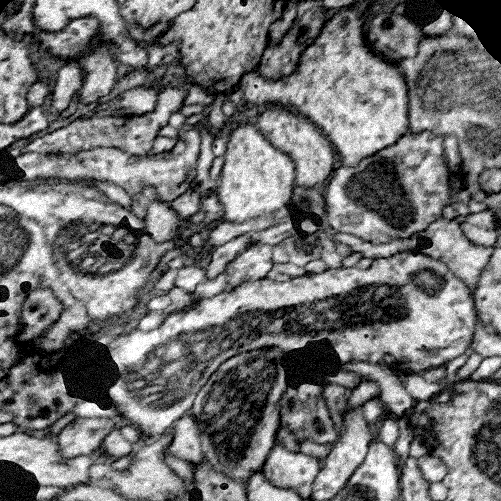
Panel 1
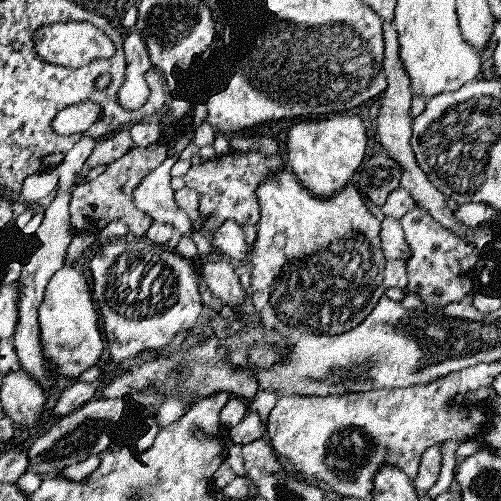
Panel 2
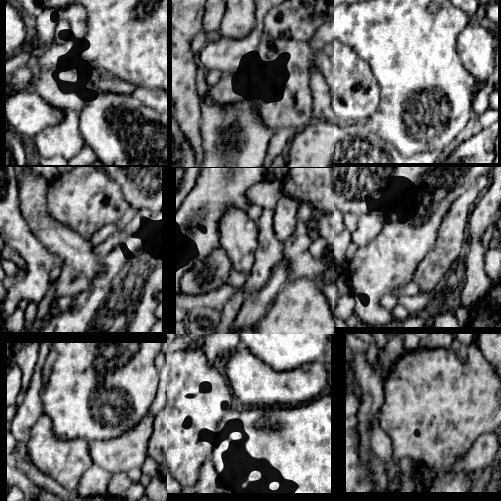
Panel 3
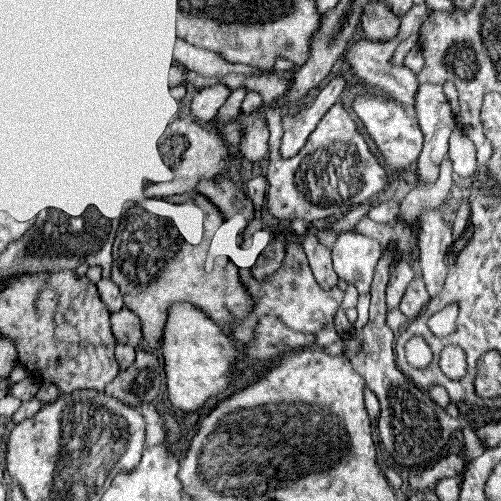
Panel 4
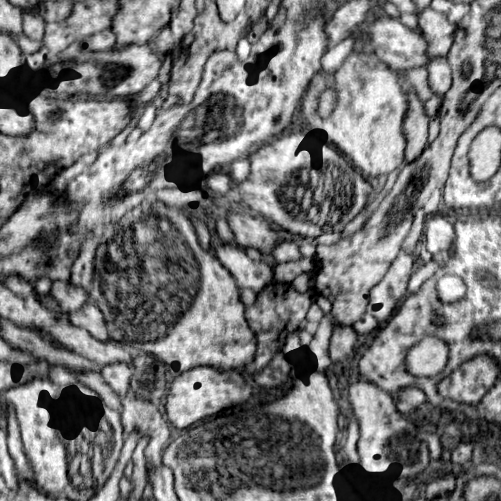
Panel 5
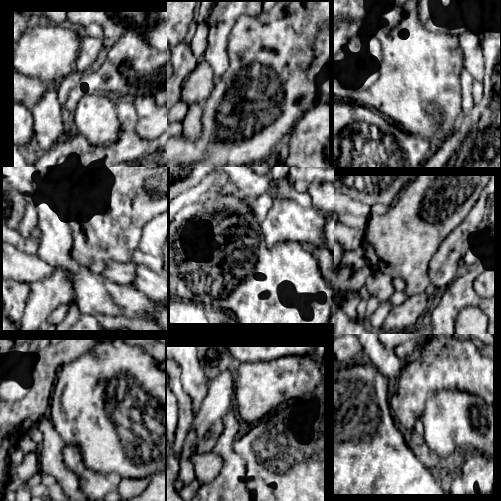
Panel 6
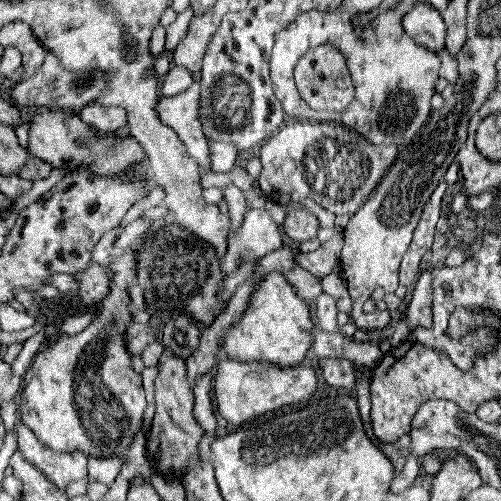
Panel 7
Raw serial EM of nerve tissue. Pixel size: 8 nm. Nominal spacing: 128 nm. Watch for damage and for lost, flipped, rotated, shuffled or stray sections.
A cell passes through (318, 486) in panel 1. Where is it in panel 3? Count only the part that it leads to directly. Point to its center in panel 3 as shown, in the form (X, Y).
(82, 265)

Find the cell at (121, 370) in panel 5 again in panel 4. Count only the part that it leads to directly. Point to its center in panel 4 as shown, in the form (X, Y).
(125, 356)

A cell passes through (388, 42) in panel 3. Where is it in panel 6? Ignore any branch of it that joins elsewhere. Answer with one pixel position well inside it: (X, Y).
(417, 74)

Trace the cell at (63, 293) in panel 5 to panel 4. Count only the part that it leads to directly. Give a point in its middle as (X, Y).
(110, 294)

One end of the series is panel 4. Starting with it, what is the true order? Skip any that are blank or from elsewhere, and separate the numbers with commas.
4, 2, 5, 6, 7, 3, 1

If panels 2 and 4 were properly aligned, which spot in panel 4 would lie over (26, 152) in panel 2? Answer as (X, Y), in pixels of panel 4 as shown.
(487, 250)

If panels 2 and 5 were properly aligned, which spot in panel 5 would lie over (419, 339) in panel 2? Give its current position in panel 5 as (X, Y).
(30, 247)

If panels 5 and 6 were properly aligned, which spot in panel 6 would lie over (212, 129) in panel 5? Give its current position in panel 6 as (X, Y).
(254, 109)

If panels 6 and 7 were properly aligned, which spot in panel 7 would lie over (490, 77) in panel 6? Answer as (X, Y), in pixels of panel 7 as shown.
(453, 79)

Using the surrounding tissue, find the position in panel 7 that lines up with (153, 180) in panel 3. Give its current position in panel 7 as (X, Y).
(133, 189)

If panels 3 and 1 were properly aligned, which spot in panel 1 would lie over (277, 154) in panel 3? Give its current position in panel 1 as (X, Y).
(151, 324)

